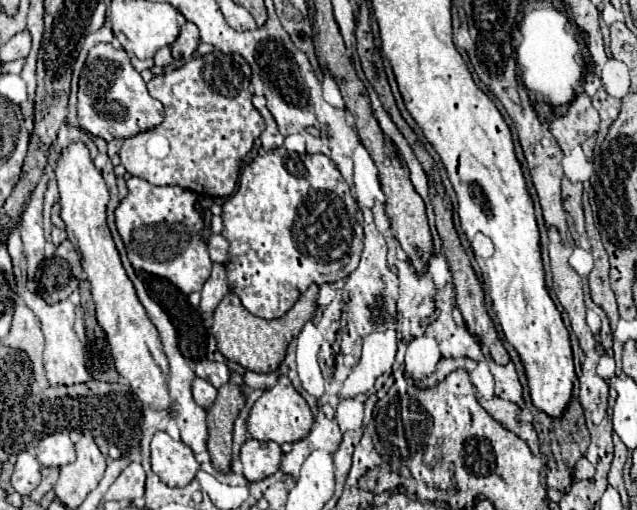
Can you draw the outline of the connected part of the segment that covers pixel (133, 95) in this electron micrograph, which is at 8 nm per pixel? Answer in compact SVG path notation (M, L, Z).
M98 44L90 50L80 74L78 90L80 126L94 136L110 142L112 138L130 138L142 130L154 128L164 118L164 108L148 94L142 76L130 64L128 54L112 44Z

